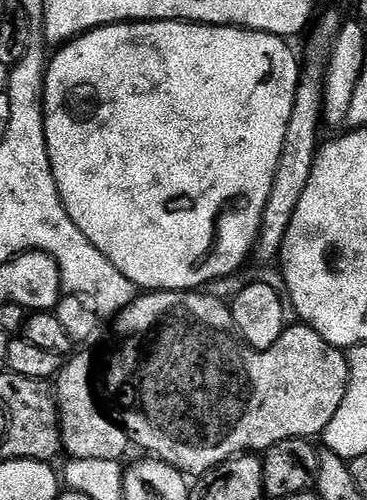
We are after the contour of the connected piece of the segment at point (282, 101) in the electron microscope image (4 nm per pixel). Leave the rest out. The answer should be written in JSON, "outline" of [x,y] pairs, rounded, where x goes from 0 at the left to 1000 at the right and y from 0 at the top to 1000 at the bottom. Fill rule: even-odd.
{"outline":[[[414,38],[406,42],[357,42],[351,46],[302,46],[283,54],[264,54],[259,62],[234,62],[210,78],[196,78],[185,86],[172,86],[155,96],[158,102],[134,120],[125,138],[125,186],[120,192],[120,236],[125,242],[125,296],[131,314],[142,330],[147,360],[158,372],[158,384],[169,396],[174,418],[185,434],[251,482],[251,490],[349,562],[360,562],[368,574],[414,582],[526,582],[559,576],[559,566],[572,566],[580,558],[605,558],[613,550],[627,550],[659,524],[684,516],[692,490],[703,484],[703,460],[719,434],[719,410],[730,410],[730,386],[741,386],[741,362],[752,354],[752,330],[763,330],[763,298],[774,298],[774,266],[785,266],[785,242],[796,236],[796,202],[807,202],[812,184],[812,160],[817,156],[817,124],[801,112],[801,102],[787,94],[782,80],[763,70],[736,70],[725,62],[676,62],[668,54],[599,54],[569,46],[523,46],[490,38]]]}

